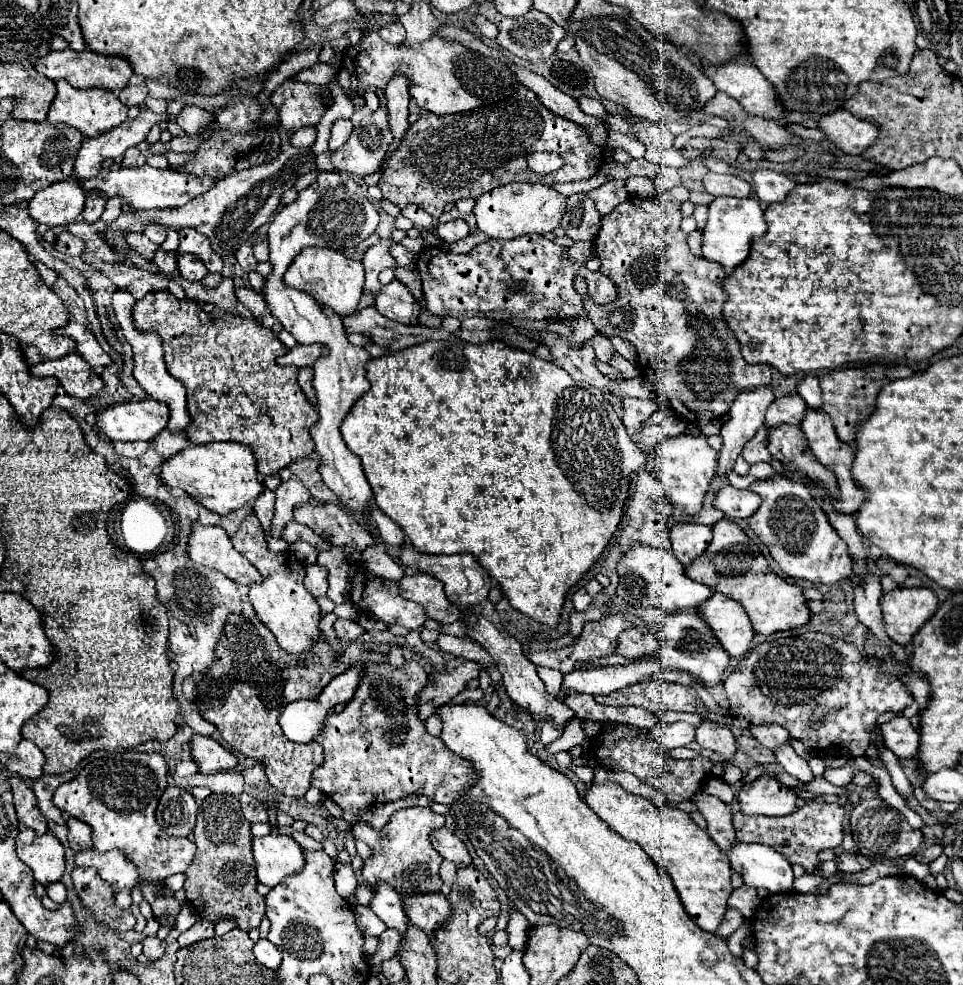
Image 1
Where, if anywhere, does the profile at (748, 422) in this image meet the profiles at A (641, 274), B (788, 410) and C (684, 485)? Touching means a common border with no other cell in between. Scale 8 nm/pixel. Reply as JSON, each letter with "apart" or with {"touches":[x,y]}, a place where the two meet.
{"A":{"touches":[745,389]},"B":{"touches":[764,413]},"C":{"touches":[717,464]}}

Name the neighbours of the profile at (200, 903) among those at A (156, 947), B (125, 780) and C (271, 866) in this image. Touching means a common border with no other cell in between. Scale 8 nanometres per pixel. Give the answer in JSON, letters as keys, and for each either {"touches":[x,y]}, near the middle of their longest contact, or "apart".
{"A":"apart","B":{"touches":[193,856]},"C":{"touches":[253,860]}}

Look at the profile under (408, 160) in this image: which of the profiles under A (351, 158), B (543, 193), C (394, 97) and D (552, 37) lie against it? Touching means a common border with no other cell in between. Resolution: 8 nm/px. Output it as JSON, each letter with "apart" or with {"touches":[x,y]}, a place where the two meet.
{"A":{"touches":[382,161]},"B":{"touches":[513,182]},"C":{"touches":[400,139]},"D":"apart"}

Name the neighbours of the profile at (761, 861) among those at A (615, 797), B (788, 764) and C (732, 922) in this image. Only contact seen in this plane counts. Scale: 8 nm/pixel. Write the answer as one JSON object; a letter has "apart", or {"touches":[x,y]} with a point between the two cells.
{"A":{"touches":[729,863]},"B":"apart","C":"apart"}

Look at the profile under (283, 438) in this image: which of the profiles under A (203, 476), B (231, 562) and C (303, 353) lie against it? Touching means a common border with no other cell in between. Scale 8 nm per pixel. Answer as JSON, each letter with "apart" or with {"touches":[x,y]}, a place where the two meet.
{"A":{"touches":[232,441]},"B":"apart","C":{"touches":[284,365]}}

